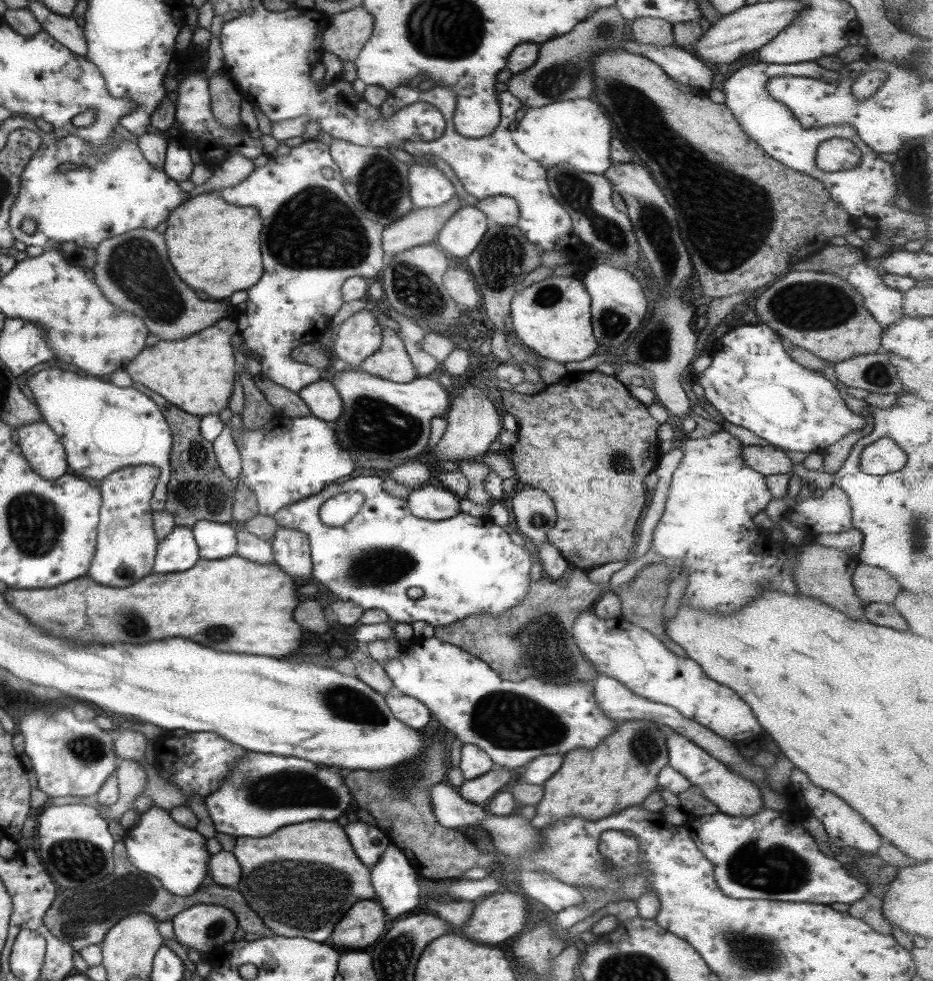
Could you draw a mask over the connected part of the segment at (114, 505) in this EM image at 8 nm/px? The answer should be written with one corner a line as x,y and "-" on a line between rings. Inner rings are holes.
140,465
121,468
101,480
95,552
86,572
97,584
123,588
151,573
157,540
152,528
150,500
155,495
158,478
157,469

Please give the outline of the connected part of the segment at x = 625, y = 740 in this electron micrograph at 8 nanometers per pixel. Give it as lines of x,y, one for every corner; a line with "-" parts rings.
651,721
617,722
615,729
607,738
603,738
593,750
573,750
563,756
561,768
545,780
543,796
535,807
535,816
528,820
533,829
541,830
554,824
553,820
565,817
581,816
583,820
599,820
603,816
615,814
627,806
641,805
644,798
657,790
657,775
663,766
667,765
667,747
665,736
657,729
657,724

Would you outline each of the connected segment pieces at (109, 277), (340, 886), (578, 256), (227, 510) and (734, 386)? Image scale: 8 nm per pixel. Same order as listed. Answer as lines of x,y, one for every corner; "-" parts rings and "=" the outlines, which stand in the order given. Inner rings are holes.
134,228
102,240
94,250
97,262
92,271
101,294
123,312
139,317
148,335
157,336
160,341
183,340
233,313
231,304
199,300
193,290
175,276
167,262
163,236
153,230
=
311,820
279,828
279,832
273,832
271,836
265,838
251,840
237,838
233,854
241,870
235,890
240,892
247,906
259,916
273,935
306,938
323,943
333,932
337,920
343,918
353,903
376,898
370,882
370,869
363,866
355,857
345,832
335,822
317,820
315,824
-
333,898
341,898
341,904
337,904
=
407,84
395,87
395,90
388,92
386,99
381,103
379,113
383,117
393,116
393,113
401,110
407,105
417,101
429,103
437,107
439,113
443,115
445,121
444,132
437,139
429,142
403,142
402,150
411,156
435,156
443,160
451,167
457,180
461,182
465,192
471,194
473,198
481,200
490,196
509,196
515,200
519,208
519,219
517,228
523,232
527,242
531,242
535,248
541,250
555,250
563,252
567,263
565,265
552,268
553,276
569,276
573,279
581,280
586,270
591,266
591,260
582,240
572,231
571,221
565,209
555,200
548,189
546,181
546,170
535,160
528,158
515,146
515,142
510,139
508,124
516,122
515,112
519,110
521,103
509,91
497,93
497,100
500,106
501,118
499,125
488,136
481,139
467,139
455,132
452,124
453,110
455,108
455,93
449,91
447,87
433,88
433,90
421,91
417,87
411,88
=
132,382
131,386
141,394
151,398
171,429
172,444
169,454
171,476
169,477
163,511
173,516
174,526
185,526
190,529
197,520
215,520
217,523
229,522
232,519
234,491
231,482
219,469
212,443
205,440
199,432
200,417
179,410
179,408
167,403
156,392
151,392
143,384
=
741,324
728,329
726,334
712,340
708,347
711,364
693,379
703,388
705,399
723,420
741,426
763,438
772,447
793,452
821,452
849,432
862,434
870,426
864,414
853,414
839,397
835,386
820,372
804,368
784,352
780,337
765,324

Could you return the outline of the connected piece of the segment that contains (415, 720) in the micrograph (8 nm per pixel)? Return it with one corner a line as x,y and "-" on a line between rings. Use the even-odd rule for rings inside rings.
386,693
385,704
400,723
412,729
423,728
431,720
430,710
418,700
398,693

